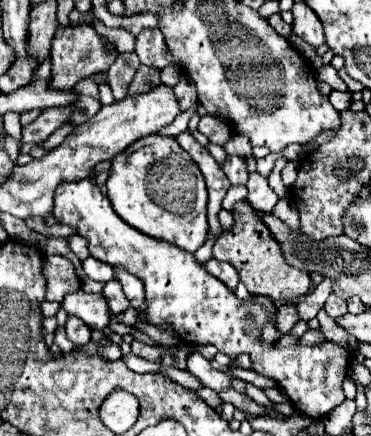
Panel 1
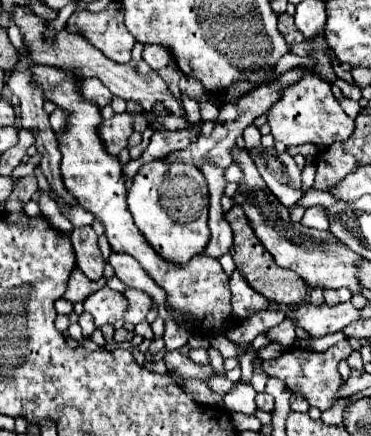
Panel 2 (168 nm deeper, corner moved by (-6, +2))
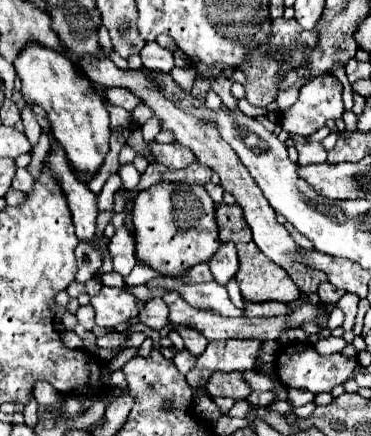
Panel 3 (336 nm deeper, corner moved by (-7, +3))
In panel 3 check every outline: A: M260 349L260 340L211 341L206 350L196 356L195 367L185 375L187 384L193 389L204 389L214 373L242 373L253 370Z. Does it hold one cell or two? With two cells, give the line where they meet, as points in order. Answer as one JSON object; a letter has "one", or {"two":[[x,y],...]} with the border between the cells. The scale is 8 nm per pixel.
{"A":"one"}

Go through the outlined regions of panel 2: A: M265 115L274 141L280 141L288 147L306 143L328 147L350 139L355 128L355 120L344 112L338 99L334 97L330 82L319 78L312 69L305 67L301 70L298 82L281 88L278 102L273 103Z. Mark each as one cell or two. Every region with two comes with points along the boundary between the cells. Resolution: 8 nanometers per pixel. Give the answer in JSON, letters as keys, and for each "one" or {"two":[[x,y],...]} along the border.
{"A":"one"}

